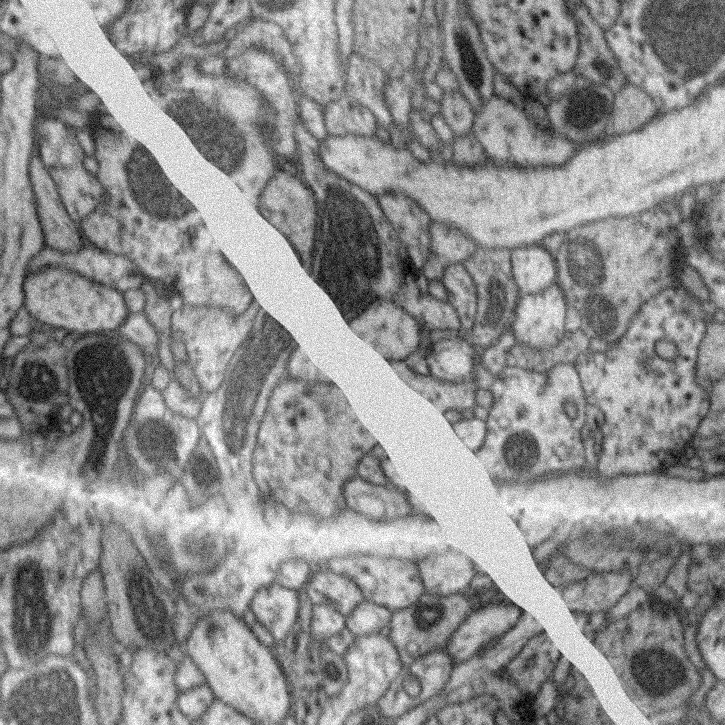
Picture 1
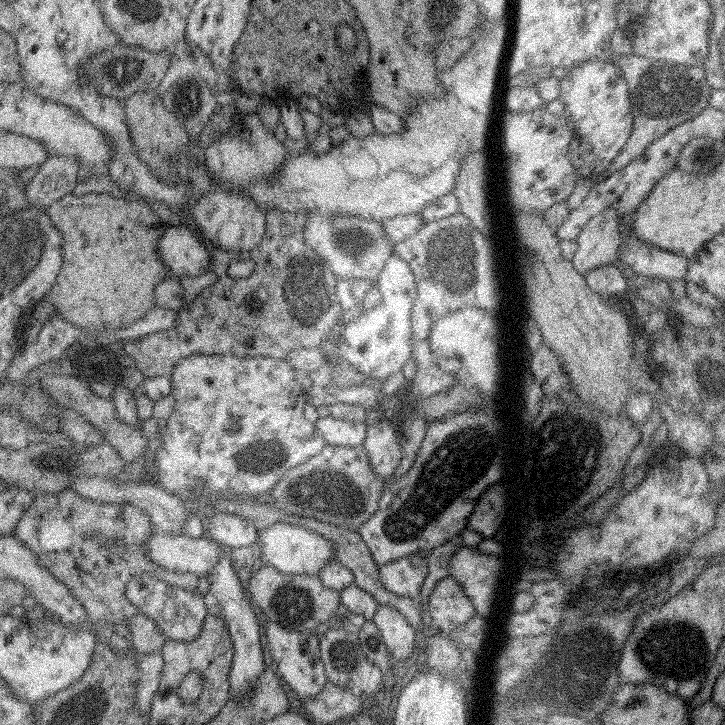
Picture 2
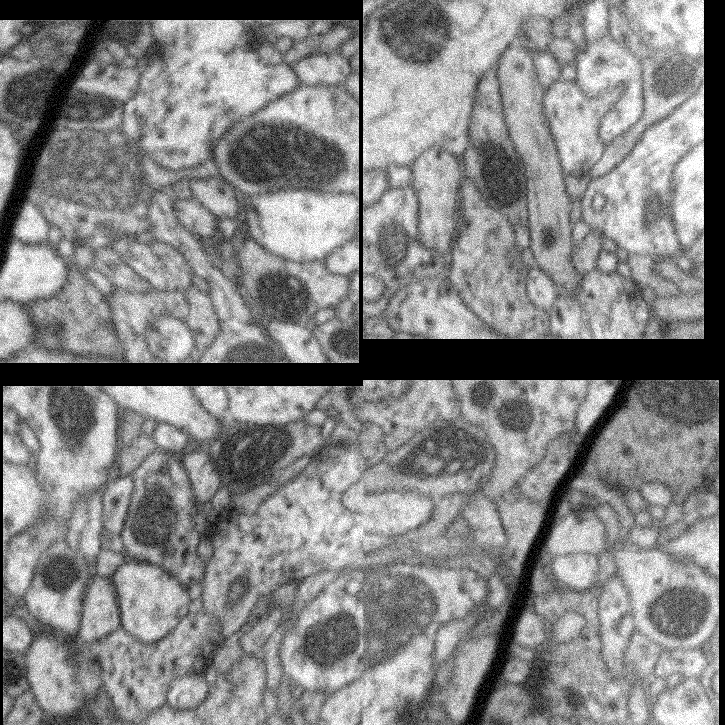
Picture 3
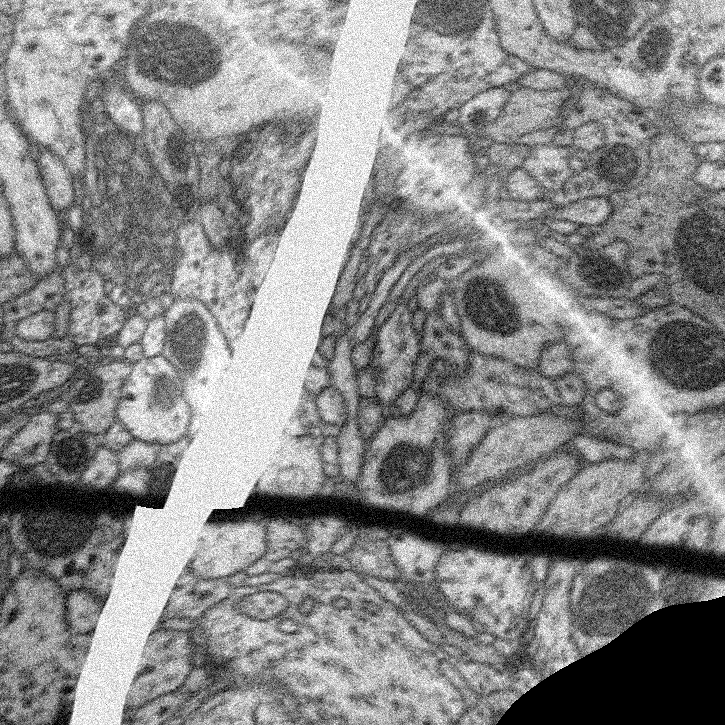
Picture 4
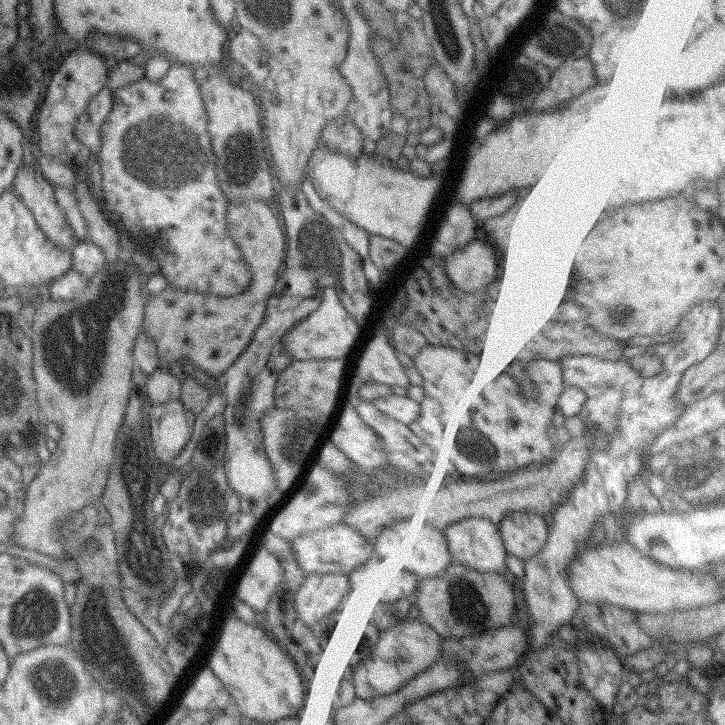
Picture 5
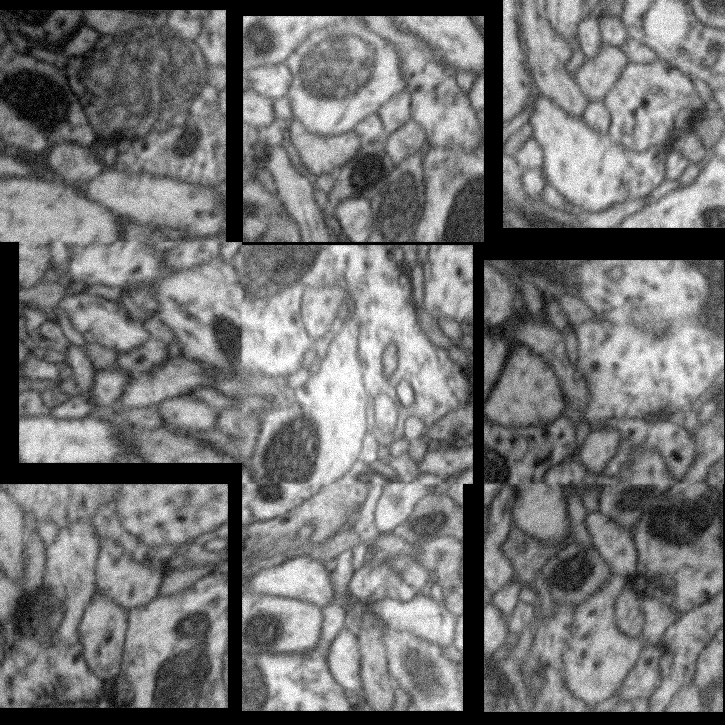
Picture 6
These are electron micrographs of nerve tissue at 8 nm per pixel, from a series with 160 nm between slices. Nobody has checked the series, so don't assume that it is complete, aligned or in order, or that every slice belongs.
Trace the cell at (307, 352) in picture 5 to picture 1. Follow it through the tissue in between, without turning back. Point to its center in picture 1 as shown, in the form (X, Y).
(390, 330)

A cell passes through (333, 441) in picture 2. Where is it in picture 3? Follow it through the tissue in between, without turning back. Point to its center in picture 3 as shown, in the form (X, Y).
(331, 68)

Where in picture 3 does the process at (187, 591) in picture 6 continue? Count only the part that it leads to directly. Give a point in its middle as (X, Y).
(635, 209)

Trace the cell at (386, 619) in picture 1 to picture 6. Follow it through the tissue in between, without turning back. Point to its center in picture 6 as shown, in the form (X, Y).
(408, 138)

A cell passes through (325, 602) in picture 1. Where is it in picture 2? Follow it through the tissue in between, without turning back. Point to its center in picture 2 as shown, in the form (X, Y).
(404, 577)

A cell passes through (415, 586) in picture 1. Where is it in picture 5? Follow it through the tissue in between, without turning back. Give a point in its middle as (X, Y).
(418, 548)

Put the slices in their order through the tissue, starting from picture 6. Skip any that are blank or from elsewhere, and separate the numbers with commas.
6, 4, 3, 2, 5, 1

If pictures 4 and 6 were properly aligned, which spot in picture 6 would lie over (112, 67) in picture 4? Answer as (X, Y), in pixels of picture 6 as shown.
(23, 36)

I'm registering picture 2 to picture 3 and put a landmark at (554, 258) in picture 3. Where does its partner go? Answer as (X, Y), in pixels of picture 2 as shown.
(535, 276)

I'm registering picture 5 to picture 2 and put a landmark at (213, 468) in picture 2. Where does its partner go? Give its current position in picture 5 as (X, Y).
(517, 463)

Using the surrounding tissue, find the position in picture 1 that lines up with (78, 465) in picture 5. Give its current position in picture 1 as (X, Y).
(86, 443)

